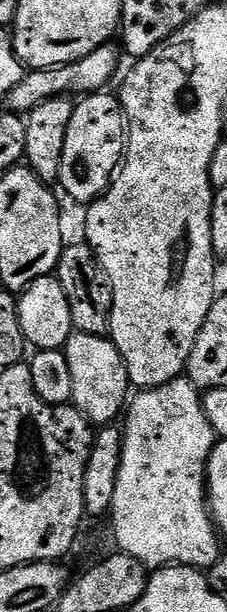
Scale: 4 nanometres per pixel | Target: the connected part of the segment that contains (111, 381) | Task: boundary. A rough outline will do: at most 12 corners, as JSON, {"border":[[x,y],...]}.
{"border":[[73,331],[74,407],[96,426],[119,421],[130,400],[111,339]]}

